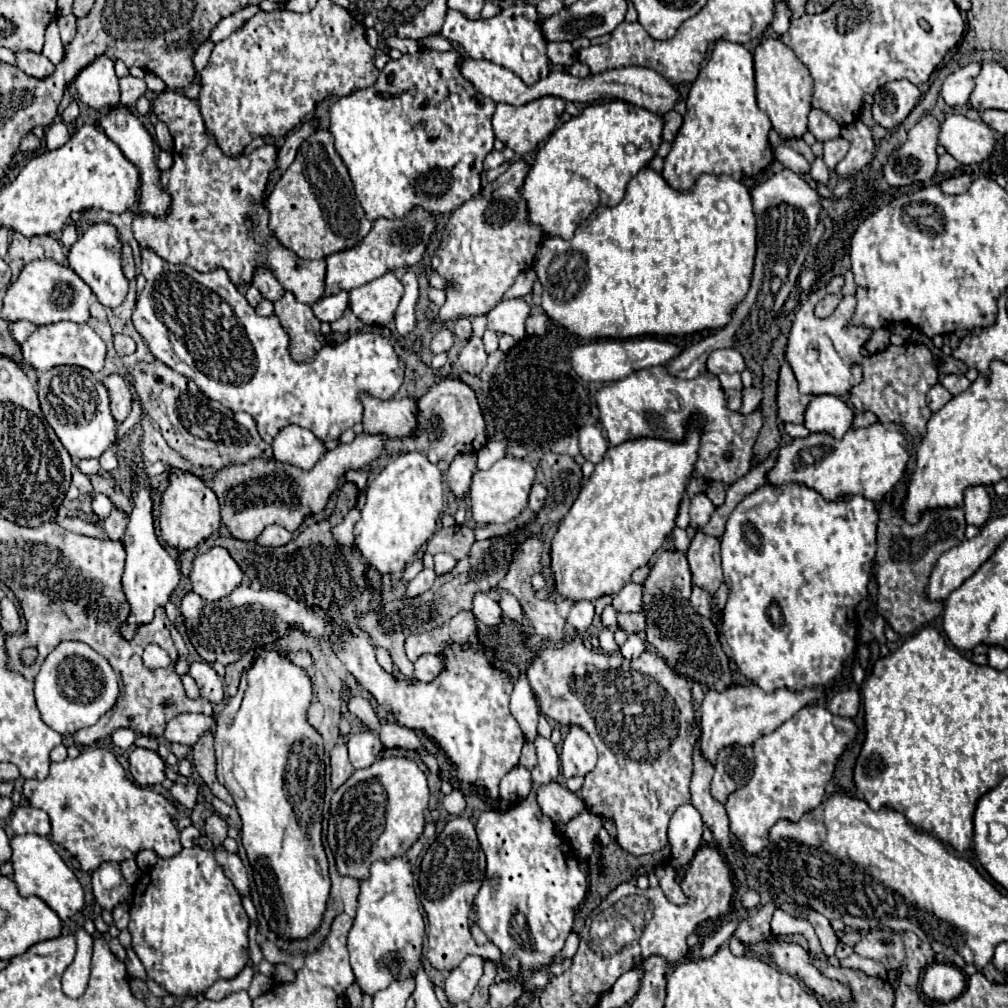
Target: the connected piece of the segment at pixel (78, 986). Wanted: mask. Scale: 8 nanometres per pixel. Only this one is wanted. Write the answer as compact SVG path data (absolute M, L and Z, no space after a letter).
M80 928L76 932L78 950L74 962L62 974L62 992L70 998L80 998L88 986L90 978L90 958L92 958L92 936Z

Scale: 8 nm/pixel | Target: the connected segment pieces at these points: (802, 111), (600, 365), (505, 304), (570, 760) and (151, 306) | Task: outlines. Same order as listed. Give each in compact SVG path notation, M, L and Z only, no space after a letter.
M766 40L754 50L754 70L758 106L768 114L772 128L782 140L802 138L808 132L808 114L812 110L812 78L804 64L780 40Z
M600 338L600 340L592 340L588 344L576 346L570 352L570 366L586 382L616 382L640 368L668 364L678 354L680 354L678 346L674 346L670 342L658 342L654 338L632 338L632 340Z
M504 298L488 312L488 330L496 334L510 334L514 340L524 338L526 320L530 318L530 304L524 298Z
M570 728L562 746L560 764L564 778L586 776L588 772L592 772L592 768L596 766L596 748L584 730Z
M142 250L142 274L144 274L144 278L146 278L148 282L146 282L146 288L138 294L138 302L136 302L136 308L134 308L134 314L132 314L132 322L134 322L136 330L142 334L144 342L146 342L148 348L150 348L150 352L156 356L156 360L164 362L166 366L170 366L170 368L176 370L178 374L182 374L182 376L186 376L186 378L192 378L192 382L194 382L208 398L218 400L222 406L230 408L232 412L246 412L246 414L250 414L250 416L254 418L256 426L258 426L258 432L260 432L262 440L268 442L268 444L274 440L274 436L276 436L276 432L280 432L280 428L286 428L286 426L290 426L290 424L308 428L308 430L310 430L318 440L322 440L322 442L326 442L326 440L338 440L338 436L340 436L344 430L348 430L348 428L352 428L354 424L360 424L360 422L362 422L362 416L364 416L364 404L362 404L362 398L360 398L362 394L368 394L368 396L378 398L378 400L390 400L390 398L398 392L398 388L400 388L400 384L402 384L404 368L400 368L400 364L398 364L398 354L394 352L390 338L386 338L386 336L382 336L382 334L354 334L354 336L350 336L350 338L348 338L346 342L342 342L342 344L336 344L336 346L326 344L326 346L322 346L322 348L312 356L310 362L296 362L296 360L290 356L290 336L288 336L288 332L282 328L280 320L276 320L276 316L272 316L272 318L258 316L258 314L254 312L254 308L248 304L248 300L246 300L246 298L238 292L238 288L232 284L230 276L228 276L228 272L226 272L224 268L216 268L216 270L212 270L212 272L208 272L208 274L200 274L200 272L188 268L188 266L170 264L170 262L162 260L160 256L156 256L152 250Z

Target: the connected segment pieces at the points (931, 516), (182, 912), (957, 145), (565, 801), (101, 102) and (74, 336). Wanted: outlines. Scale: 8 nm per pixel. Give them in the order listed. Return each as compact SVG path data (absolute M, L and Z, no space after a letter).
M884 500L880 508L880 524L878 524L878 552L876 552L876 582L878 582L878 612L888 620L888 624L898 632L900 636L908 636L928 624L932 618L936 618L942 612L942 602L930 602L924 598L924 588L928 584L930 570L934 562L940 558L942 552L958 546L964 540L964 510L962 508L934 508L924 510L920 514L918 524L910 524L904 518L902 508L894 508L892 502Z
M194 846L182 850L172 858L160 858L140 880L134 884L130 904L132 948L146 968L148 978L168 990L172 996L200 996L216 980L230 980L238 976L248 964L248 916L242 908L240 894L234 884L224 876L212 852Z
M962 114L946 116L940 126L938 144L960 164L980 164L986 160L996 144L994 130L984 122L968 120Z
M558 782L538 786L536 798L538 798L538 806L540 806L542 814L548 816L550 820L562 822L562 824L570 822L574 816L578 816L586 808L584 802L574 792L560 786Z
M106 56L84 68L84 72L76 76L74 84L78 88L78 100L96 112L108 112L120 104L120 86L114 62Z
M60 322L40 326L24 344L22 344L24 362L28 362L38 372L46 372L54 366L82 366L90 372L100 372L104 368L106 344L104 340L88 326L88 324L74 324L74 322Z

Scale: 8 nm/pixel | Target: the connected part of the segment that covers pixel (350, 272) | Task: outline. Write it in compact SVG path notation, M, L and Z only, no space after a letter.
M414 208L404 220L376 220L370 234L362 240L362 244L350 248L348 252L338 252L336 256L326 258L324 296L332 296L340 290L352 290L364 286L380 278L384 272L392 272L400 266L408 268L418 264L422 260L426 244L430 242L434 228L436 228L434 218L428 216L428 212L420 212L420 208Z

